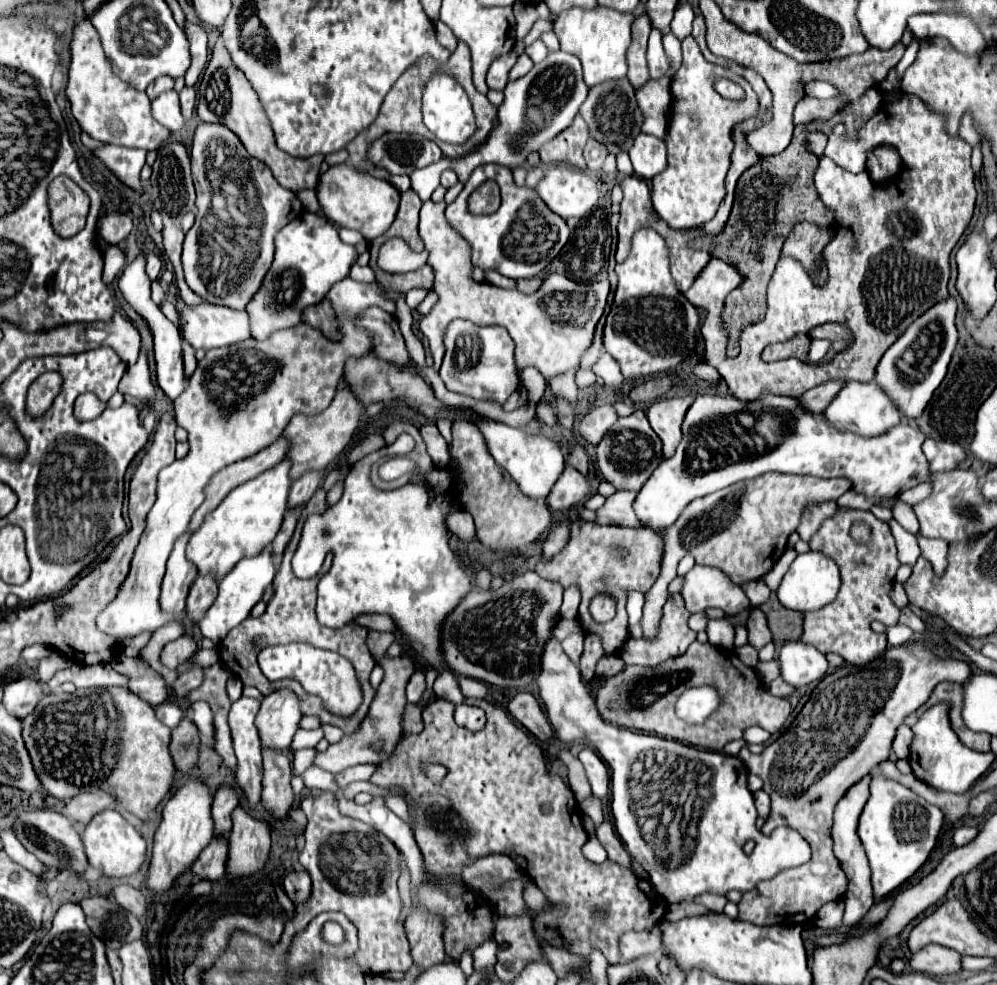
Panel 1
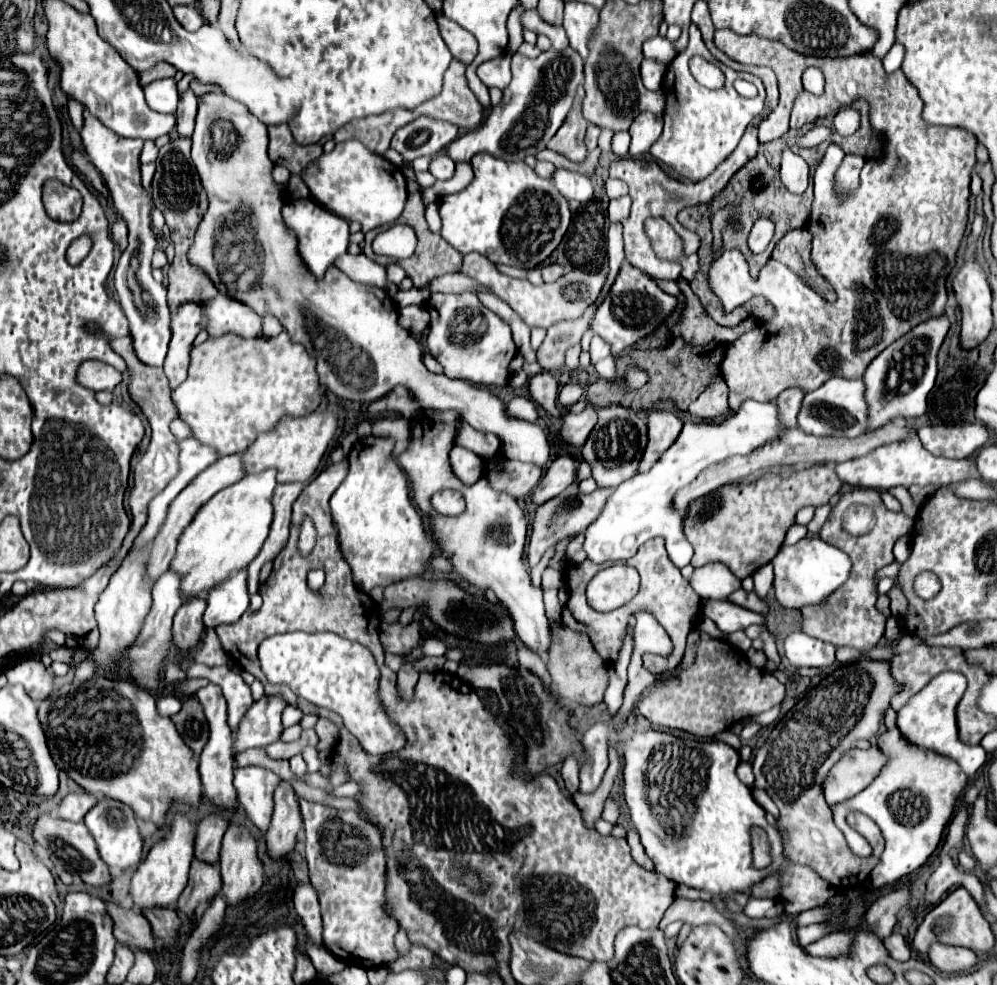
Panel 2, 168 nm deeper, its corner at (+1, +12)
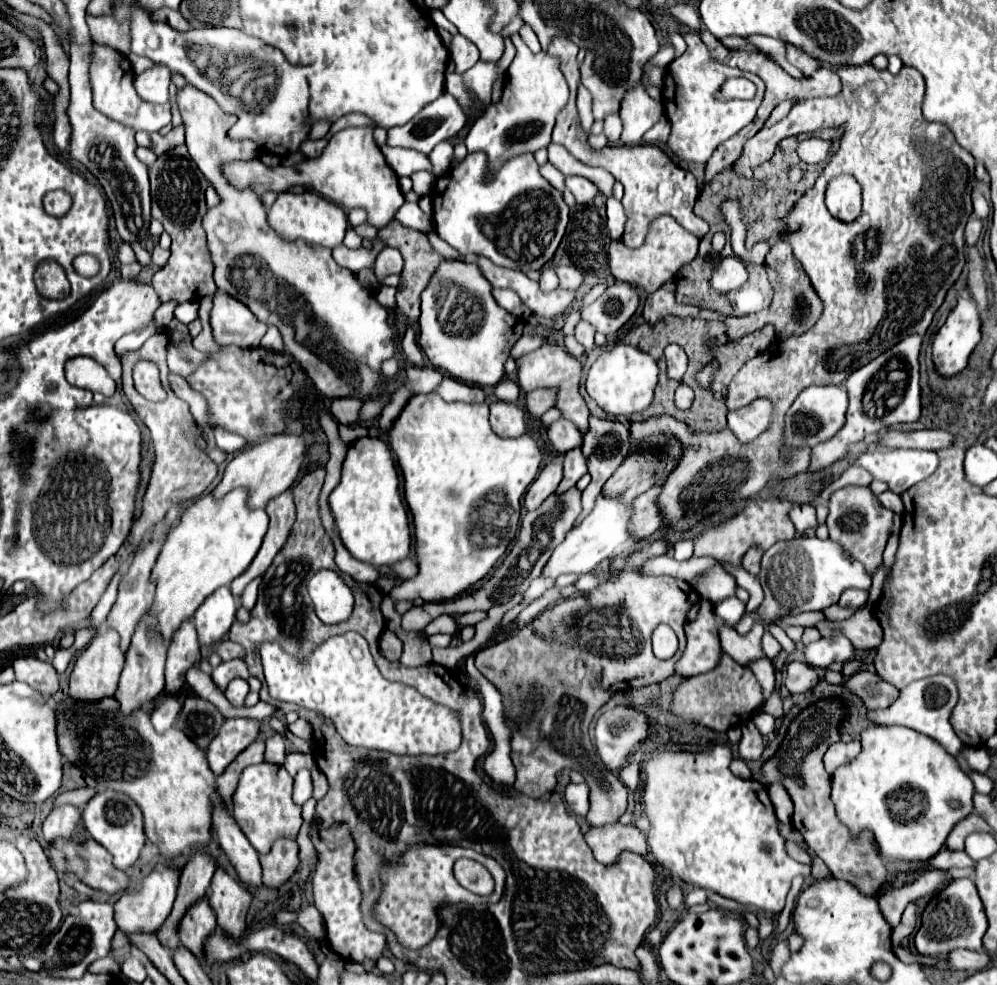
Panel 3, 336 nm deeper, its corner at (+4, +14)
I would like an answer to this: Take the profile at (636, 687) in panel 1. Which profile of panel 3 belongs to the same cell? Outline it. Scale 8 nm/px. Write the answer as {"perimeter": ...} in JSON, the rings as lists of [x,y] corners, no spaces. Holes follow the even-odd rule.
{"perimeter":[[[722,653],[720,663],[712,671],[684,679],[674,689],[668,713],[682,721],[698,723],[702,727],[710,727],[712,731],[724,733],[734,725],[750,721],[752,713],[762,705],[764,705],[764,693],[752,671],[738,665],[730,655]]]}

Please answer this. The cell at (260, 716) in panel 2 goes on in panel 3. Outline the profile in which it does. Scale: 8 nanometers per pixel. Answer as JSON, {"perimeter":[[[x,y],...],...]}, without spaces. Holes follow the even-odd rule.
{"perimeter":[[[226,719],[220,733],[208,747],[208,763],[214,775],[220,775],[252,741],[260,735],[256,719]]]}

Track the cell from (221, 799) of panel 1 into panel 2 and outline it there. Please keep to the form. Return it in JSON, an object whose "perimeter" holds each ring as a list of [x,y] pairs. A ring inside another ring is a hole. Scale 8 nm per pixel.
{"perimeter":[[[219,815],[205,817],[195,833],[195,859],[209,865],[217,865],[225,829],[227,829],[227,821],[221,819]]]}

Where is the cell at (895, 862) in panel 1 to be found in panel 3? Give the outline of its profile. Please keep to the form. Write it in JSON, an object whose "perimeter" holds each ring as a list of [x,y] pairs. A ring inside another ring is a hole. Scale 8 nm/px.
{"perimeter":[[[870,725],[860,733],[862,751],[850,763],[832,775],[832,803],[836,807],[838,819],[850,829],[856,837],[862,829],[870,829],[880,845],[882,857],[886,861],[926,861],[934,857],[940,847],[944,845],[952,827],[972,813],[972,793],[974,785],[970,777],[960,769],[958,761],[942,751],[942,747],[908,727],[884,727],[884,725]],[[950,801],[958,801],[960,807],[952,807]]]}

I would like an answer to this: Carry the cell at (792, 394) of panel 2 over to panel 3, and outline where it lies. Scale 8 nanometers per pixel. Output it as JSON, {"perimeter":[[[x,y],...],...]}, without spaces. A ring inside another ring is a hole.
{"perimeter":[[[756,399],[750,405],[728,413],[728,427],[740,443],[750,443],[770,427],[772,411],[774,405],[770,399]]]}

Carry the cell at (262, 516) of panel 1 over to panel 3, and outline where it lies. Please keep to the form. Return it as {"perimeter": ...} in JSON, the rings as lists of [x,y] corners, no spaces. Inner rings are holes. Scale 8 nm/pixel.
{"perimeter":[[[242,487],[224,497],[202,495],[186,507],[180,523],[168,533],[152,571],[152,579],[156,581],[154,611],[160,633],[166,639],[172,637],[182,621],[194,615],[208,595],[222,585],[230,585],[256,557],[268,529],[268,515],[264,509],[250,509],[246,505],[247,496],[247,489]]]}

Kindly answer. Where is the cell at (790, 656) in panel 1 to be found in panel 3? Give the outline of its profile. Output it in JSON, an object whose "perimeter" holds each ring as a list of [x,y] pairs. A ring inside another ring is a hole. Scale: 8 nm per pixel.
{"perimeter":[[[844,635],[822,637],[816,643],[804,647],[804,659],[810,667],[826,669],[834,661],[846,663],[854,655],[854,645]]]}

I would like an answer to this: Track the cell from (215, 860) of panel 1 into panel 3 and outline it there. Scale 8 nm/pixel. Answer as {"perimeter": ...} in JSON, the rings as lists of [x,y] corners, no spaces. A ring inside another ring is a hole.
{"perimeter":[[[202,897],[198,903],[186,909],[184,917],[178,923],[178,937],[180,937],[180,943],[188,947],[200,959],[200,963],[204,963],[202,945],[214,929],[216,929],[214,909],[208,905],[208,897]]]}

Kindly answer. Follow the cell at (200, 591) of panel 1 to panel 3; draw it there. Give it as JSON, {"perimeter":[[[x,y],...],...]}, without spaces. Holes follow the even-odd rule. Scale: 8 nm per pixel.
{"perimeter":[[[184,621],[172,635],[166,661],[166,691],[176,693],[184,685],[184,673],[200,661],[200,639],[192,621]]]}

